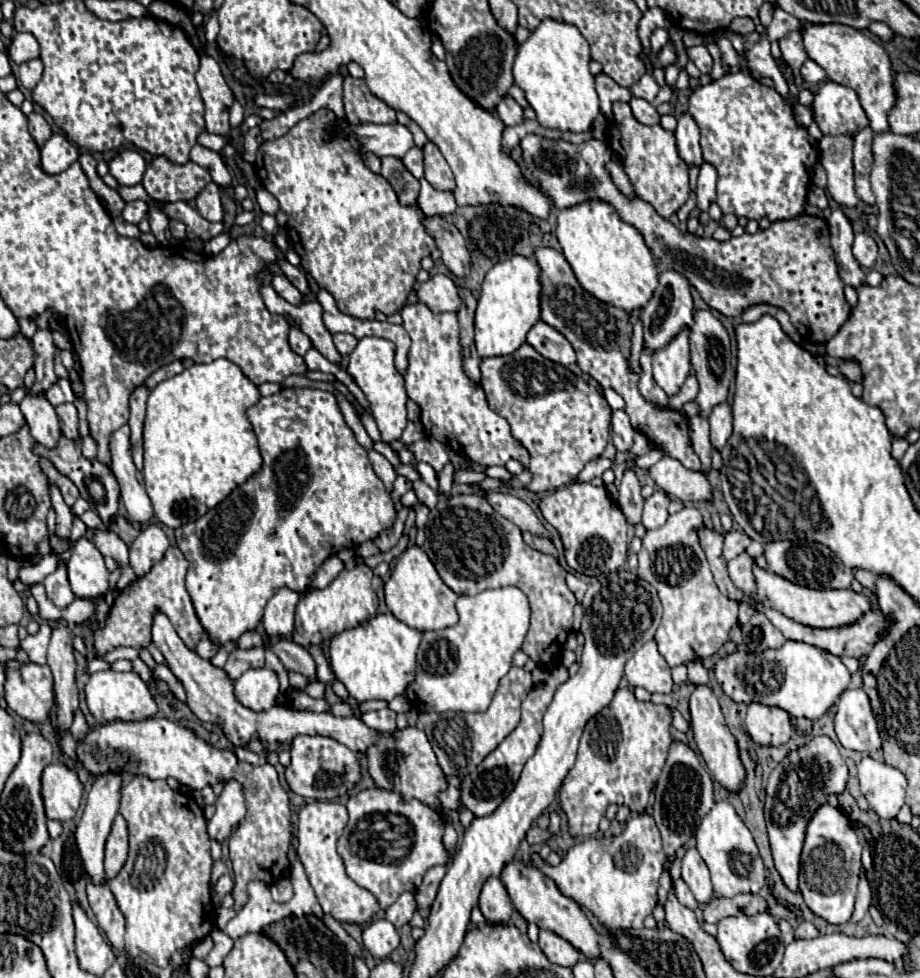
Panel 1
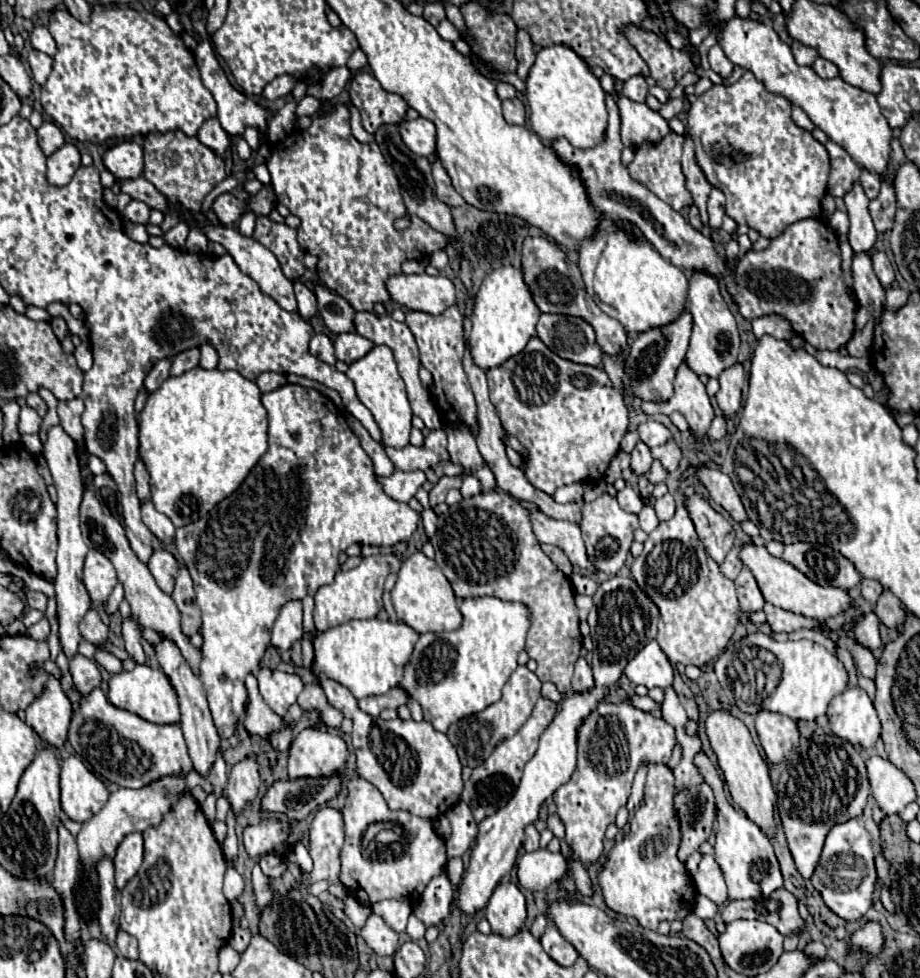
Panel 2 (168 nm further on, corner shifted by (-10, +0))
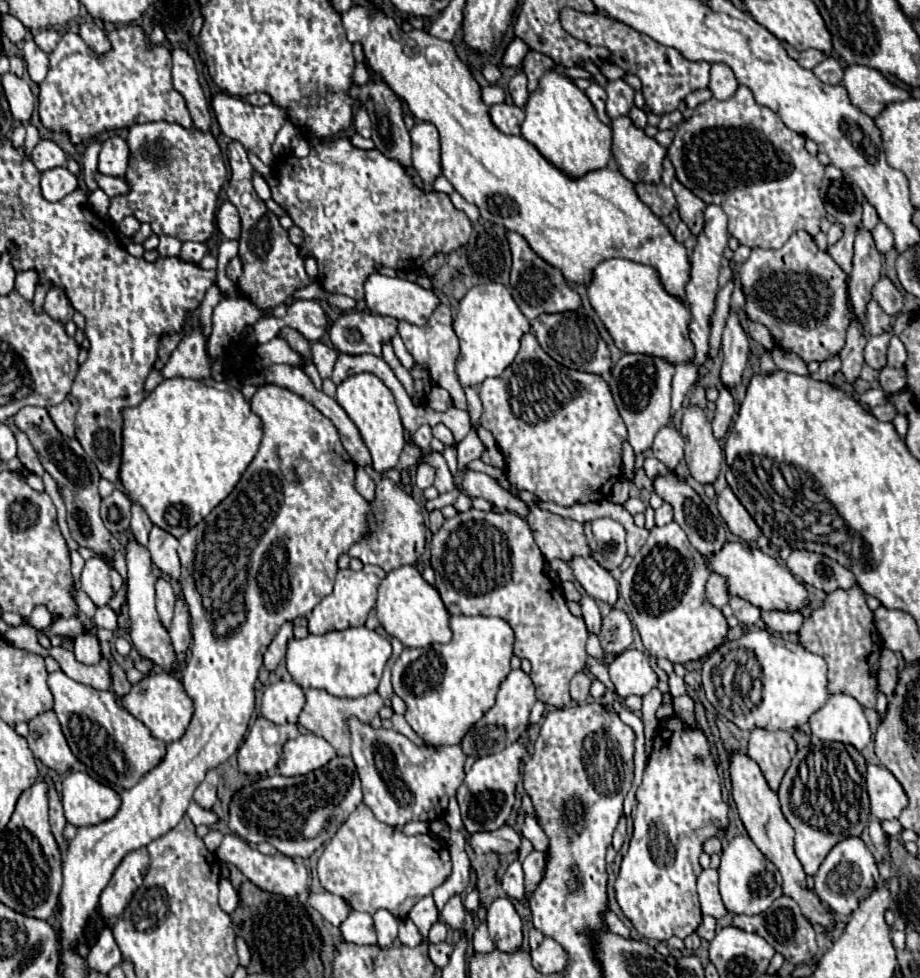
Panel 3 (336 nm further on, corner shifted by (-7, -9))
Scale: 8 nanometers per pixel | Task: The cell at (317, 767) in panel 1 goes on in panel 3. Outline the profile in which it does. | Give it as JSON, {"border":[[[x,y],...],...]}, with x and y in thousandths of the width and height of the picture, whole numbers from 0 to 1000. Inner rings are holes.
{"border":[[[326,751],[309,761],[302,787],[307,793],[326,793],[354,783],[363,773],[363,765],[343,751]]]}

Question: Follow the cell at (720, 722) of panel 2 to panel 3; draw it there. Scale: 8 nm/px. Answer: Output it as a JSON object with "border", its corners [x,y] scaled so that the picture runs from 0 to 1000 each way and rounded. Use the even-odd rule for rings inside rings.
{"border":[[[798,767],[791,769],[791,779],[793,779],[793,798],[796,798],[796,816],[800,820],[802,826],[802,834],[813,851],[813,855],[817,857],[817,861],[824,865],[824,869],[848,890],[850,894],[850,910],[854,916],[863,918],[874,937],[883,943],[883,945],[893,945],[893,947],[904,947],[907,945],[907,935],[889,920],[889,916],[880,910],[876,910],[876,894],[872,892],[872,883],[863,873],[863,849],[859,847],[859,843],[854,840],[854,836],[850,834],[848,828],[848,820],[841,808],[837,808],[837,804],[833,802],[826,783],[809,769]]]}

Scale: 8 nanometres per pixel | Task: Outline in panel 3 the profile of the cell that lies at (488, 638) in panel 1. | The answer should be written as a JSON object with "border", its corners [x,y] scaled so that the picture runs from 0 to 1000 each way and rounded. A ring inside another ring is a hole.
{"border":[[[491,630],[489,642],[491,654],[487,658],[470,658],[467,665],[439,663],[426,683],[428,708],[441,718],[441,738],[470,763],[500,761],[511,742],[537,722],[541,703],[557,685],[554,673],[559,671],[559,644],[550,634],[537,630]]]}

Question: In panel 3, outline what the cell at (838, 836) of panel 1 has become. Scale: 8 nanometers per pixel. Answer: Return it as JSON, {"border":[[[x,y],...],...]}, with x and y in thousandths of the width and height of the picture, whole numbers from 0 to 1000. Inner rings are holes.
{"border":[[[920,857],[911,861],[898,875],[898,879],[891,883],[891,890],[885,896],[885,910],[889,918],[911,937],[922,939],[939,918],[943,918],[954,902],[954,885],[948,875],[948,871],[941,867],[941,863],[935,857]]]}

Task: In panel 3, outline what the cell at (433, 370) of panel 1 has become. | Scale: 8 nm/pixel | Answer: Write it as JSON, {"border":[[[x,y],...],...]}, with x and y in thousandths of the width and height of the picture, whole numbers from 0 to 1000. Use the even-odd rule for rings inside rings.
{"border":[[[478,311],[472,317],[472,323],[461,333],[450,333],[450,331],[443,331],[443,329],[433,329],[433,342],[437,344],[441,358],[450,364],[450,368],[465,378],[470,391],[474,391],[476,395],[487,399],[487,403],[491,405],[491,411],[493,411],[496,417],[507,419],[504,397],[500,395],[498,384],[496,384],[496,368],[498,368],[498,362],[500,362],[500,354],[498,354],[498,344],[496,344],[493,333],[491,333],[489,313]]]}

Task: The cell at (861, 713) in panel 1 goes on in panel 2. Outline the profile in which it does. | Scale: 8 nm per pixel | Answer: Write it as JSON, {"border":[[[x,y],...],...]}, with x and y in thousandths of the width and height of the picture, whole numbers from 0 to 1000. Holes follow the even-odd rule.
{"border":[[[936,702],[918,704],[914,711],[905,713],[899,723],[901,745],[914,754],[925,758],[927,762],[936,762],[945,766],[958,752],[958,739],[949,717]]]}

